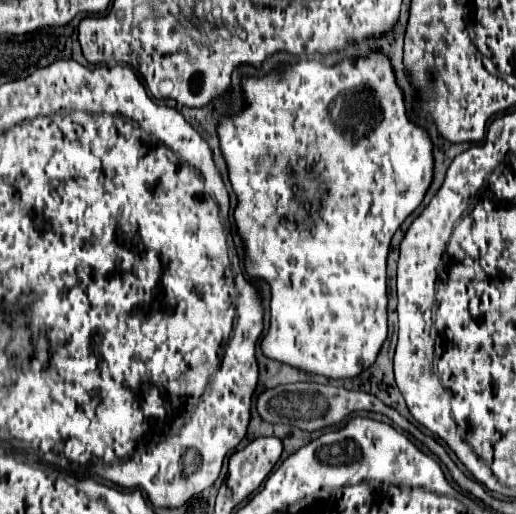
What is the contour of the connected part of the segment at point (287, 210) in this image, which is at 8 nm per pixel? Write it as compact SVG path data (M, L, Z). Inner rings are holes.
M370 54L366 58L358 60L344 60L338 66L324 66L314 60L302 60L296 66L288 68L282 76L270 74L266 78L248 78L242 82L244 98L248 106L244 112L240 112L234 118L224 118L218 126L220 136L220 148L224 152L224 158L228 162L228 177L233 191L238 196L238 208L242 210L240 218L250 218L252 226L248 230L246 242L246 270L250 276L264 278L272 288L272 300L270 300L270 330L262 338L262 350L268 358L284 362L288 366L322 374L326 378L352 378L360 374L364 368L368 368L380 350L380 346L386 340L388 324L386 324L386 256L394 232L400 228L400 224L418 208L422 202L430 182L432 182L432 142L428 134L414 126L404 108L402 92L396 86L392 66L388 58L380 54ZM296 174L304 174L304 192L302 192L302 180L296 180Z

